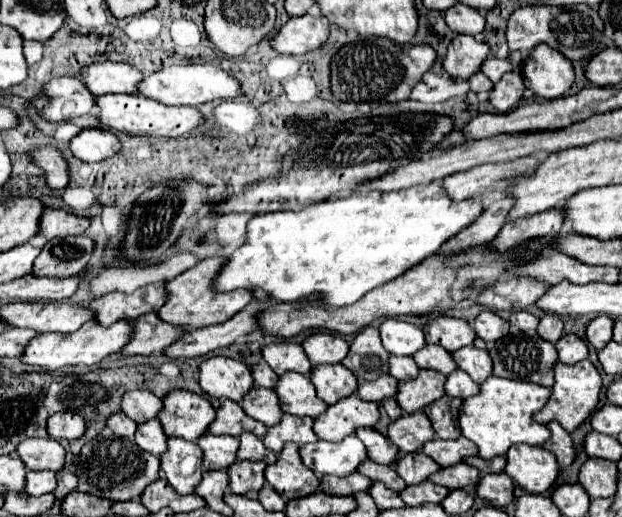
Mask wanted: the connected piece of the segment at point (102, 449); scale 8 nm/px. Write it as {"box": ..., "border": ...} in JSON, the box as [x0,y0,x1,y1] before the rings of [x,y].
{"box":[76,433,158,501],"border":[[[114,433],[110,435],[98,435],[84,443],[78,459],[76,459],[76,477],[80,479],[78,491],[98,495],[110,501],[128,501],[138,499],[142,487],[158,479],[158,457],[144,451],[128,439],[122,439]]]}

